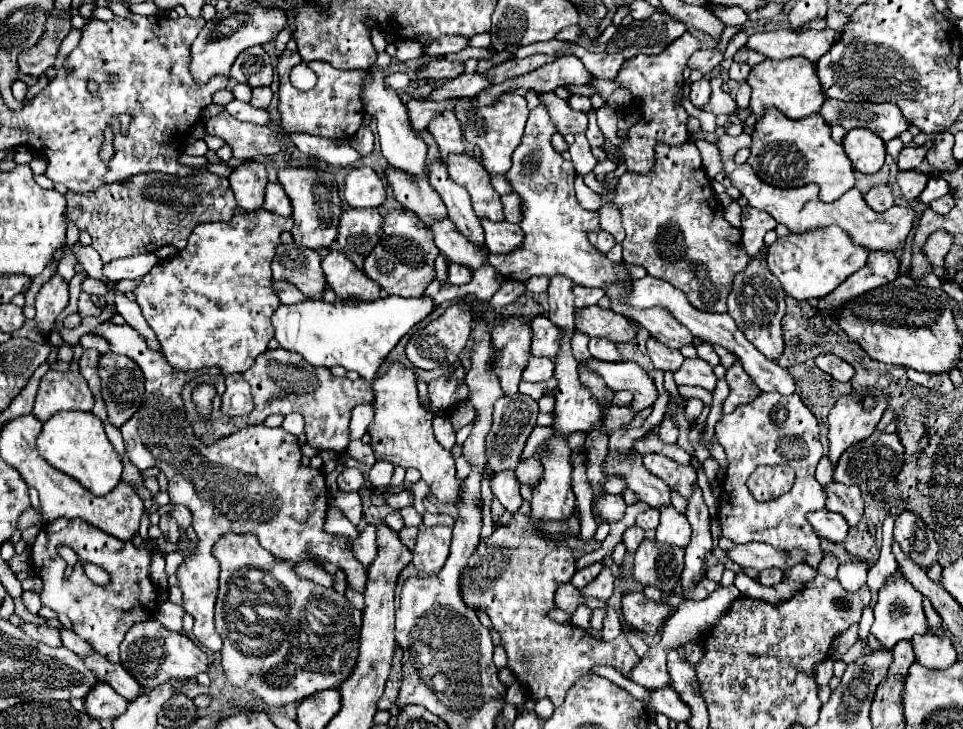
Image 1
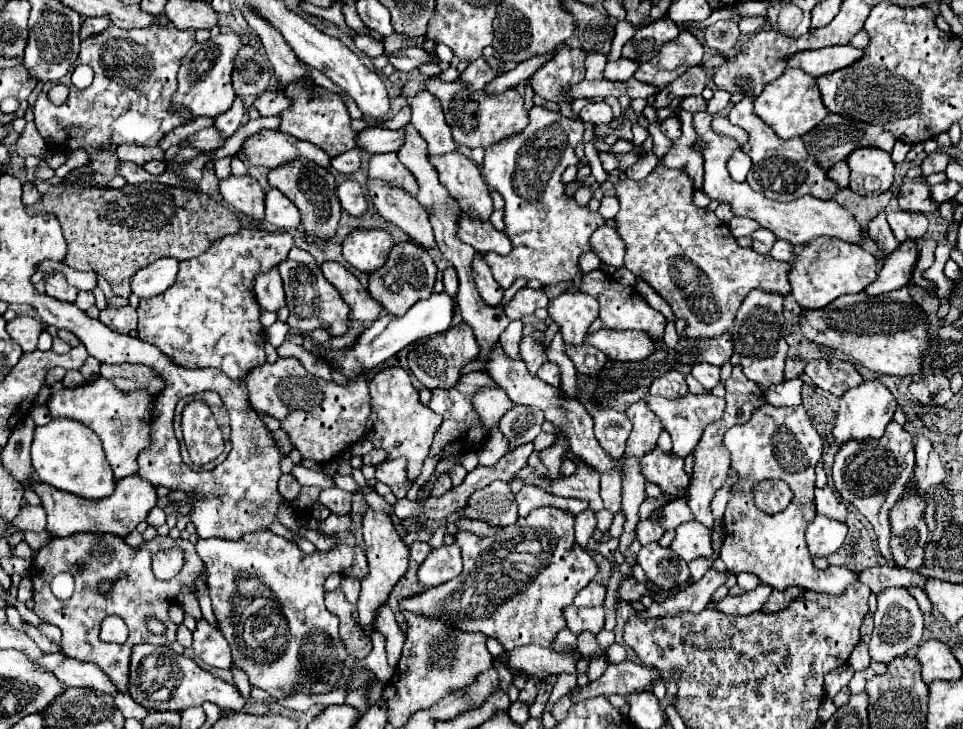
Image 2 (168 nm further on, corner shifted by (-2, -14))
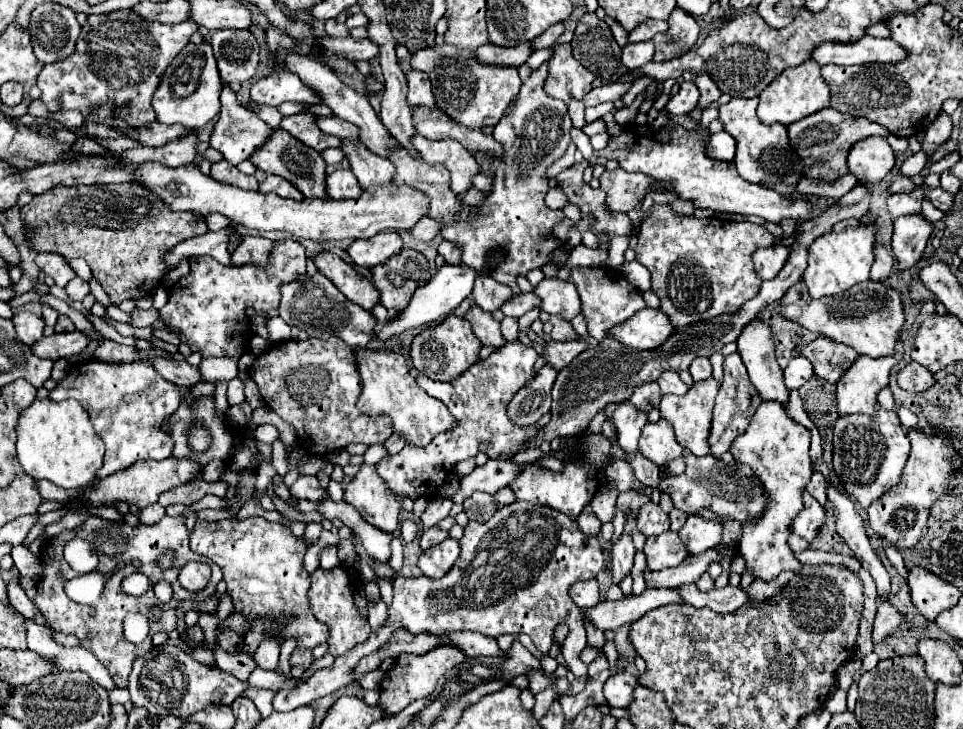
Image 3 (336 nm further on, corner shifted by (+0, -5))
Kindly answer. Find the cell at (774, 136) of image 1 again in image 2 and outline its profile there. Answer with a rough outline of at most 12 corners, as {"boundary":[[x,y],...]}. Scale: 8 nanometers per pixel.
{"boundary":[[744,97],[730,123],[748,133],[746,181],[774,201],[830,199],[838,187],[802,139],[776,137]]}

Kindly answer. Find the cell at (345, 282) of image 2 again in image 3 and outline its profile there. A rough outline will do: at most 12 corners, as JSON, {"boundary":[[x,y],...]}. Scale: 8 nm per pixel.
{"boundary":[[332,252],[314,258],[318,270],[354,304],[372,310],[378,290]]}

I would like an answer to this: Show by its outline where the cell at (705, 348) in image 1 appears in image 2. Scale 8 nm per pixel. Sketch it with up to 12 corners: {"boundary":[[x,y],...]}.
{"boundary":[[696,363],[692,377],[712,389],[720,383],[720,367]]}

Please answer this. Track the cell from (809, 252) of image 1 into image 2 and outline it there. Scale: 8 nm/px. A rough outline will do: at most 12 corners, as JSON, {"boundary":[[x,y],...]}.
{"boundary":[[818,237],[788,273],[804,309],[860,293],[878,261],[860,245]]}

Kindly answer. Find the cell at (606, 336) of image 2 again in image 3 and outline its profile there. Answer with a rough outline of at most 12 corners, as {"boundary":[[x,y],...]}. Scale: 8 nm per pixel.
{"boundary":[[644,308],[608,336],[654,350],[672,332],[662,310]]}

